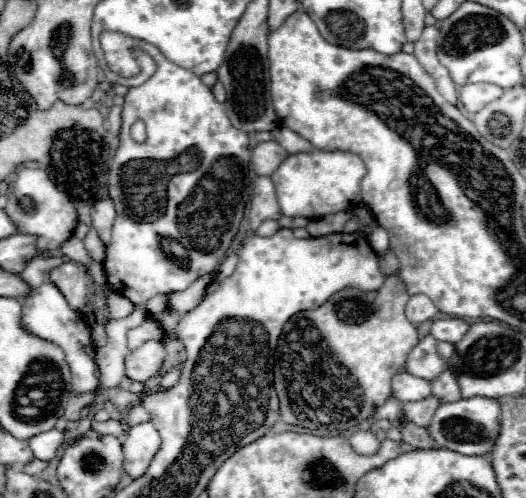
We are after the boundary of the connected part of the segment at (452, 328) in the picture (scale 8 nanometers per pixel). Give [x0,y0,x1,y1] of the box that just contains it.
[431,318,469,342]

